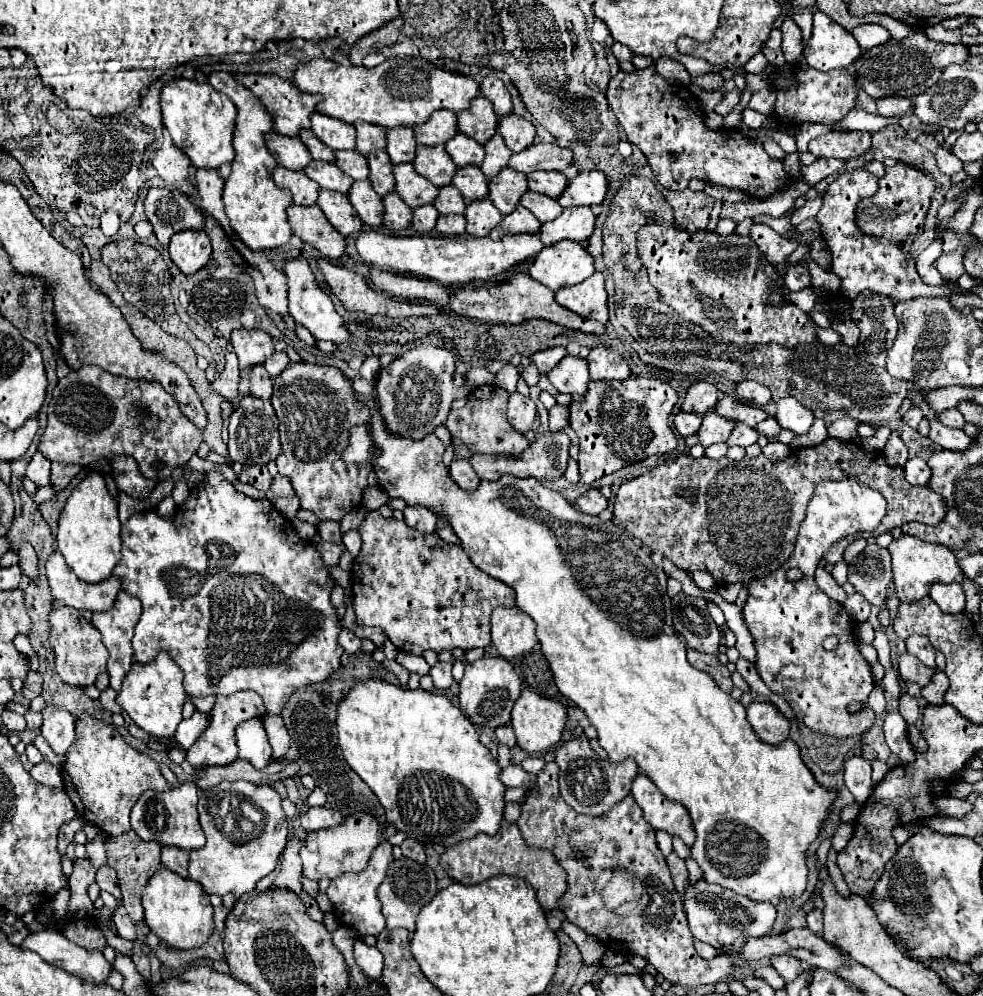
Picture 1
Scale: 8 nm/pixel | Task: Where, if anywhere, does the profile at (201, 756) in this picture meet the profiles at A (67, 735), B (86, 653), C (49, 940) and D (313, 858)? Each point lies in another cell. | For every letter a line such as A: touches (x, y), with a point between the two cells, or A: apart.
A: apart
B: apart
C: apart
D: apart

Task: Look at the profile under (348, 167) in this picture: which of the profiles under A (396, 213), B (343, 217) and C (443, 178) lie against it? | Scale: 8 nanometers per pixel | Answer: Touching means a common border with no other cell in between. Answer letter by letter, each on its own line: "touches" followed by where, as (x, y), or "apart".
A: apart
B: apart
C: apart

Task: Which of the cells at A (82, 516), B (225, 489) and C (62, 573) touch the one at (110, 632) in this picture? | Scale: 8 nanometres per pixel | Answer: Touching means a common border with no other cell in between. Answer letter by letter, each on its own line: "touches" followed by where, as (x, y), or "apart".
A: apart
B: touches (137, 621)
C: touches (111, 607)

